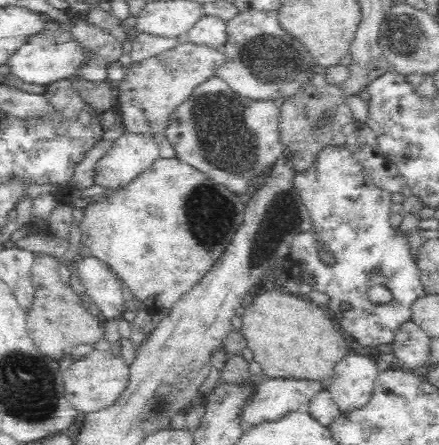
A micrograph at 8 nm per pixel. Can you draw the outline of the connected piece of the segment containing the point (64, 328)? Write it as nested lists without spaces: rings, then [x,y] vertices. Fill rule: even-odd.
[[[36,254],[30,277],[35,287],[36,301],[31,313],[26,315],[29,336],[38,351],[59,362],[68,356],[77,345],[92,345],[104,339],[104,329],[98,324],[96,313],[83,307],[83,298],[75,287],[64,284],[57,272],[57,261],[47,259],[45,254]]]

